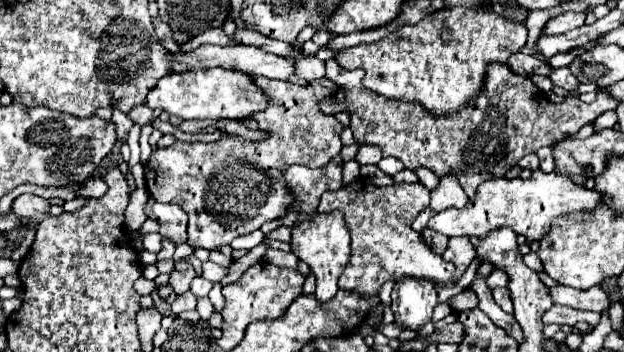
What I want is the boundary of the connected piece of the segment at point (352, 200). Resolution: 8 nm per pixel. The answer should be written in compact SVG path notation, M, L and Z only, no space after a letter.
M358 178L350 186L342 186L338 192L322 194L318 212L344 212L344 222L352 236L352 256L338 280L338 286L360 296L376 296L384 282L400 282L408 276L430 280L432 284L440 286L454 286L458 282L454 280L456 266L432 252L432 248L424 242L424 236L414 232L410 226L414 216L428 208L428 204L430 190L422 182L376 186L370 180Z

